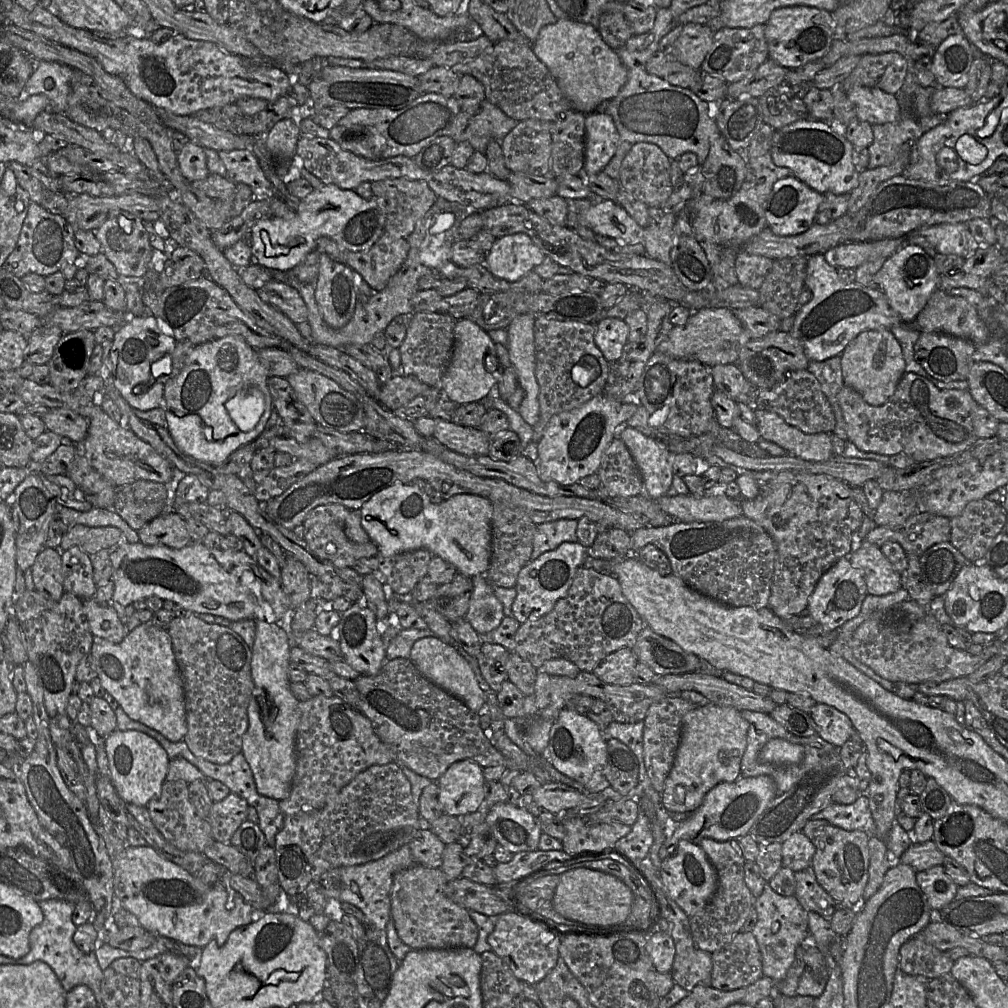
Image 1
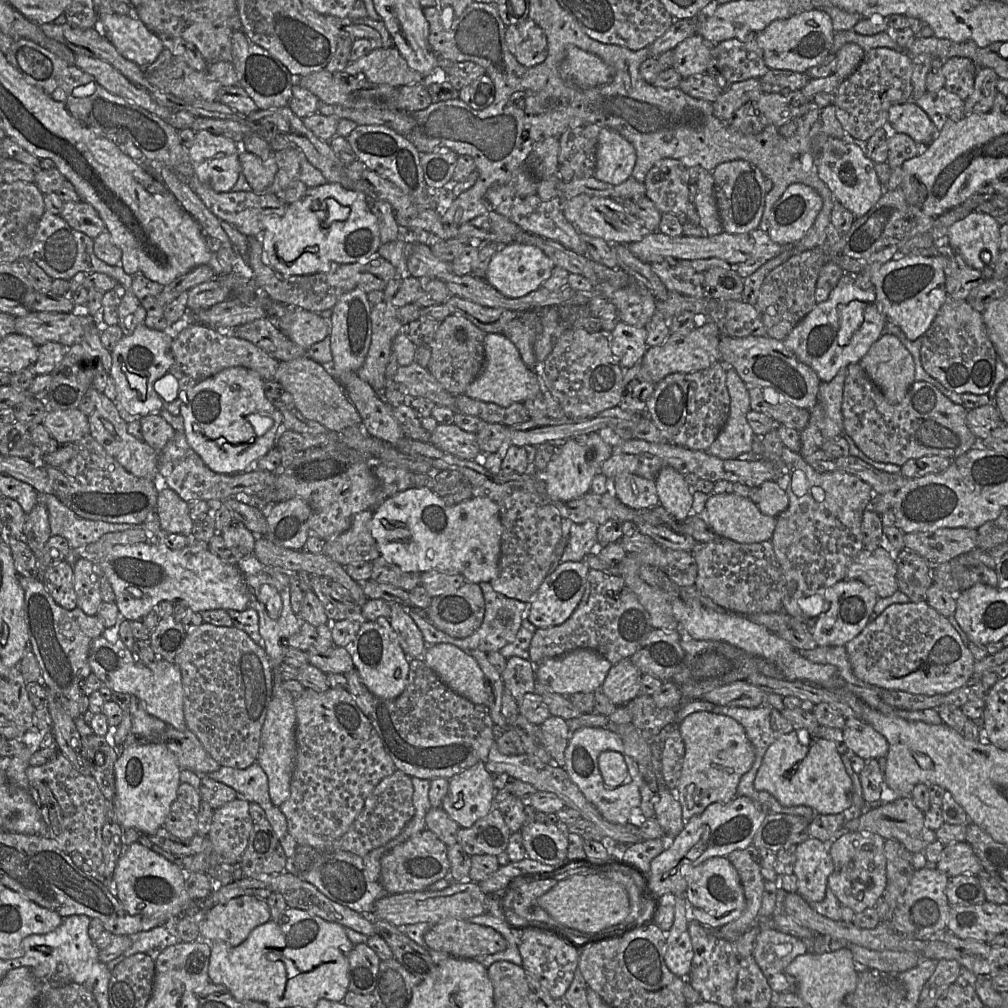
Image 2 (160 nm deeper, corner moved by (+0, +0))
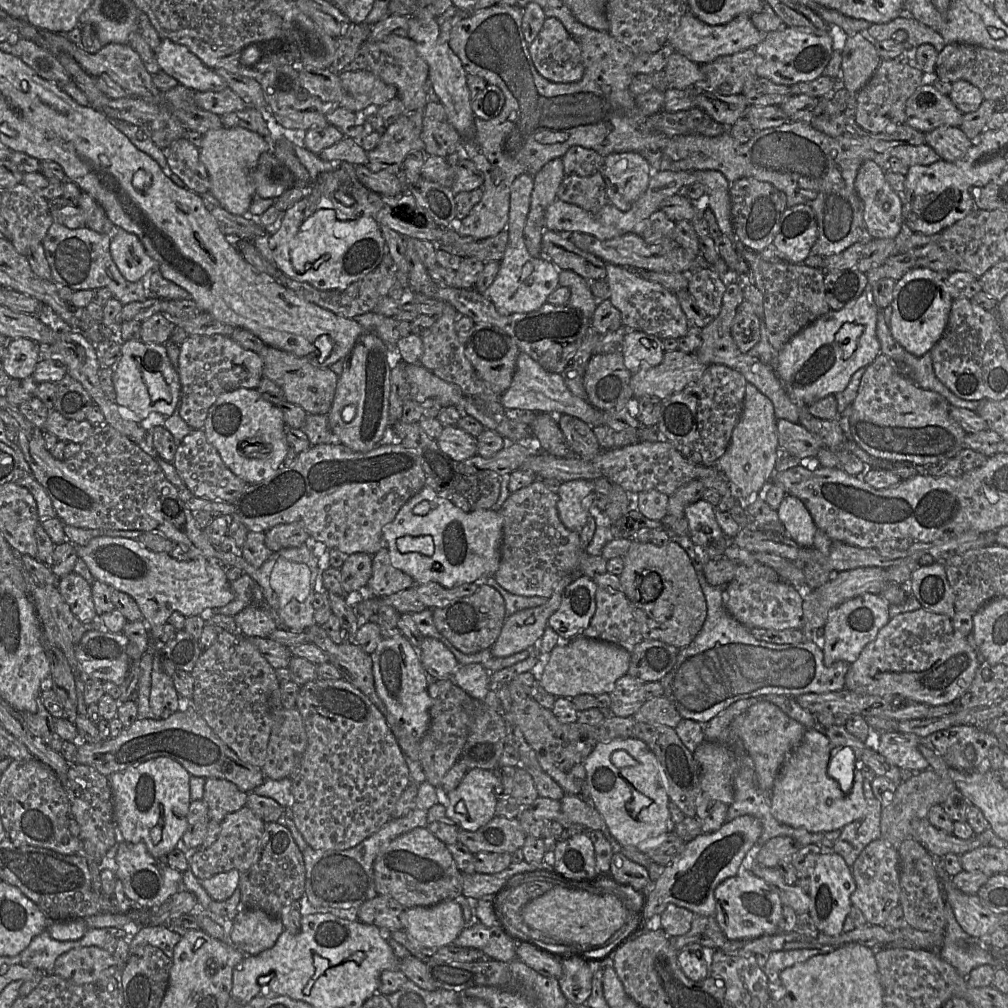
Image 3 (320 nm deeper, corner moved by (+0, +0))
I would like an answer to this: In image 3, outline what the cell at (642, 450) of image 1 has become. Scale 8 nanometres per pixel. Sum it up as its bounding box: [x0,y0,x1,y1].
[685,499,729,559]

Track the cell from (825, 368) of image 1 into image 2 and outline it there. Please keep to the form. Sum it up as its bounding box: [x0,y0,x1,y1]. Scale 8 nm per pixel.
[801,367,847,456]

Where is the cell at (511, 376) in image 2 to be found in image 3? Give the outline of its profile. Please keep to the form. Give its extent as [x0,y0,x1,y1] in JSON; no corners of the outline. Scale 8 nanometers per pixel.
[500,352,604,428]

